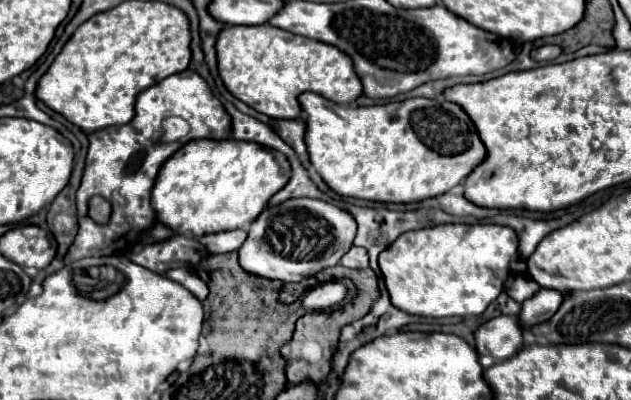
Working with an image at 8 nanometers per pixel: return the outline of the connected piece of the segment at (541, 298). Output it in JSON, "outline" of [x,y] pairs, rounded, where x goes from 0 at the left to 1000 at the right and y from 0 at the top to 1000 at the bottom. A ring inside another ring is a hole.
{"outline":[[[854,723],[842,748],[829,758],[829,773],[823,783],[826,813],[845,818],[870,803],[876,783],[883,783],[889,753],[892,753],[889,733],[876,733],[876,723]]]}

